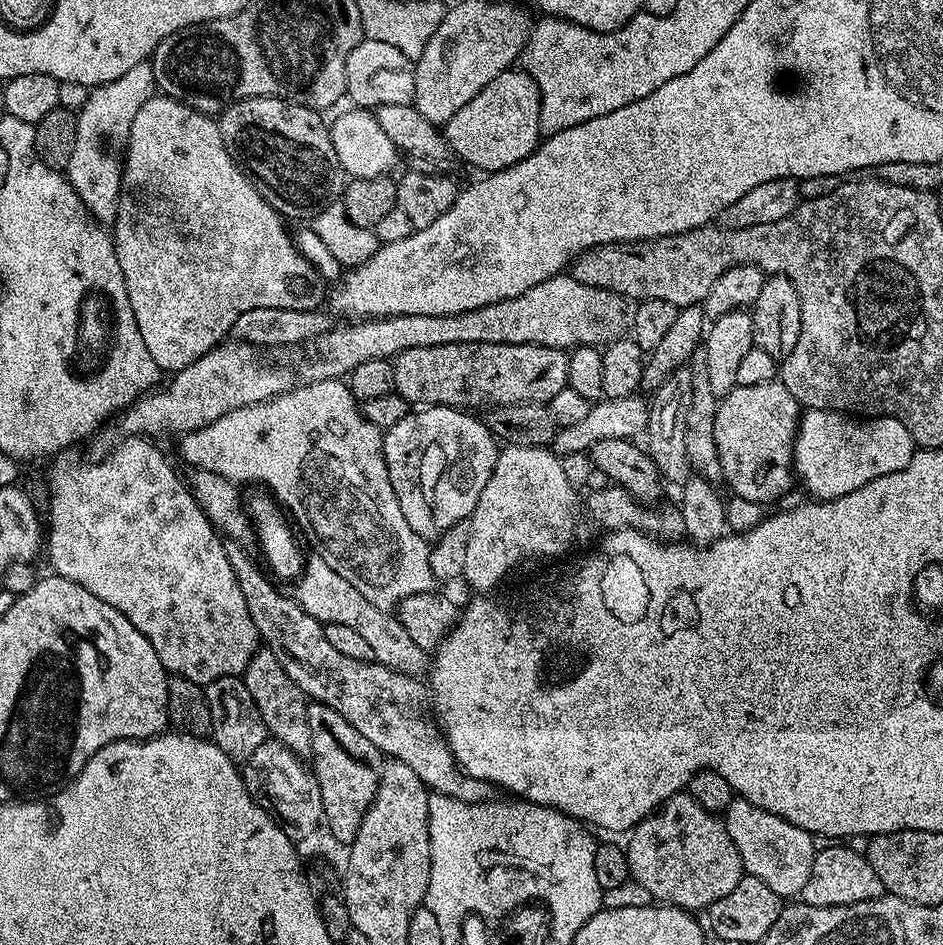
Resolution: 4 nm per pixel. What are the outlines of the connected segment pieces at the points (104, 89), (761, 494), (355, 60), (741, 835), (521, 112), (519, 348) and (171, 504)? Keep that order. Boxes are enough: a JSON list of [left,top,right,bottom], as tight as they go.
[[66,62,157,226],[714,379,801,506],[346,38,416,110],[722,798,818,898],[446,70,542,173],[394,342,568,409],[46,434,258,685]]

